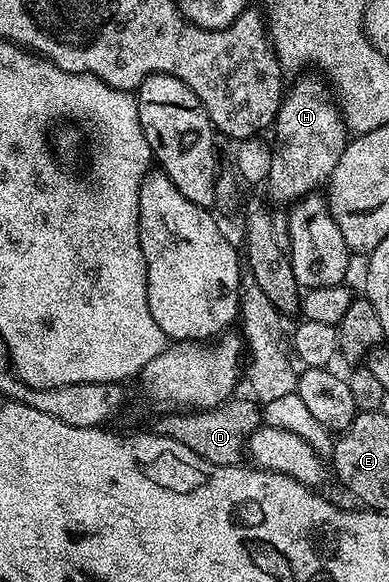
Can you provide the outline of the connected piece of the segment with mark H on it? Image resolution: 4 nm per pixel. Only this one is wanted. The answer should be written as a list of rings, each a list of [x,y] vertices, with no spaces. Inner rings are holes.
[[[316,75],[305,76],[284,93],[277,119],[272,125],[271,172],[267,181],[269,196],[273,200],[296,202],[302,196],[316,193],[326,183],[339,162],[347,143],[347,129],[340,111],[331,99],[324,79]]]

